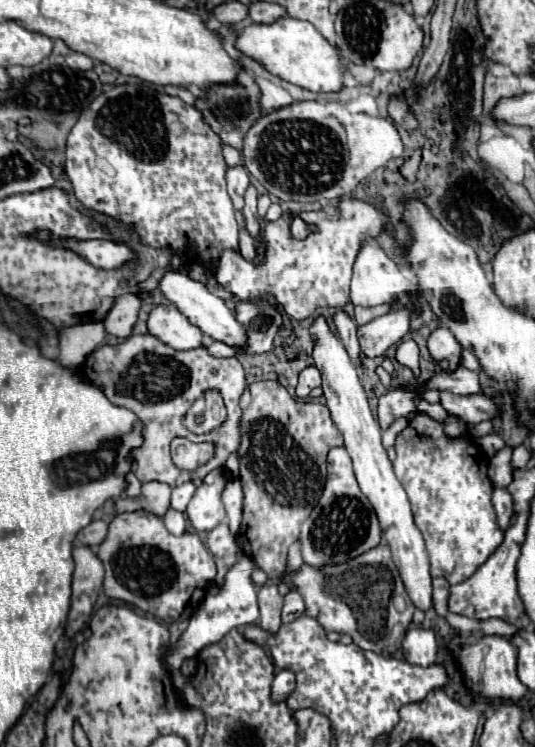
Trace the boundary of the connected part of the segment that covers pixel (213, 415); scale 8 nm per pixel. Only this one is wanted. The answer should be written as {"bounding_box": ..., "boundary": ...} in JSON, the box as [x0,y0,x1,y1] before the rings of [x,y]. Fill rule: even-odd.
{"bounding_box":[182,389,228,435],"boundary":[[[208,389],[198,401],[194,401],[194,405],[186,411],[186,415],[182,417],[182,423],[188,431],[196,433],[196,435],[206,435],[214,429],[218,429],[224,421],[226,421],[228,413],[226,413],[226,407],[224,407],[224,401],[222,401],[222,395],[216,391],[216,389]],[[202,413],[204,415],[204,423],[202,425],[196,425],[194,423],[194,417]]]}

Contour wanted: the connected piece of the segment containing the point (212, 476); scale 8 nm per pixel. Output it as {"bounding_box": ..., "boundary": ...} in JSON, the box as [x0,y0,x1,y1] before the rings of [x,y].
{"bounding_box":[186,469,230,531],"boundary":[[[214,469],[202,479],[202,485],[196,489],[186,509],[186,515],[196,531],[212,531],[226,519],[222,491],[228,481],[230,477],[224,477],[224,469]]]}

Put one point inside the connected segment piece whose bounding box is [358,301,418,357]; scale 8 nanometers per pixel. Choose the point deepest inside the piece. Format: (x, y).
(375, 337)

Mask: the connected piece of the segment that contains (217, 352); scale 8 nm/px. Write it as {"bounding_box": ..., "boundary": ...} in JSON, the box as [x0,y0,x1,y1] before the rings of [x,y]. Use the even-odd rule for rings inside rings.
{"bounding_box":[206,341,240,357],"boundary":[[[214,341],[210,347],[206,347],[208,351],[210,351],[210,355],[214,355],[214,357],[234,357],[236,353],[240,353],[238,349],[234,349],[234,347],[230,347],[230,345],[224,345],[224,343],[220,343],[220,341]]]}

